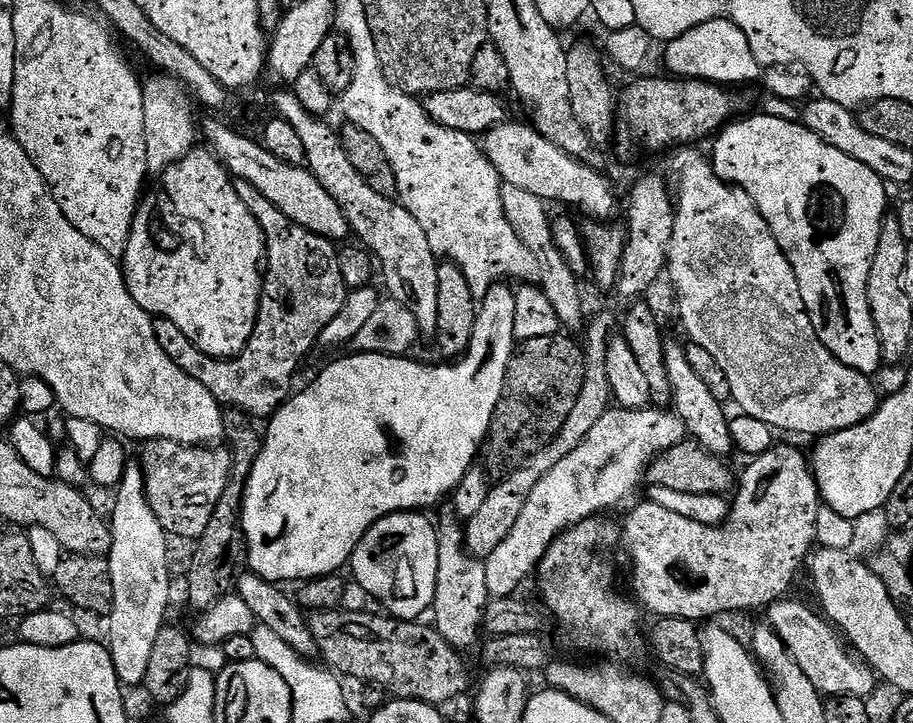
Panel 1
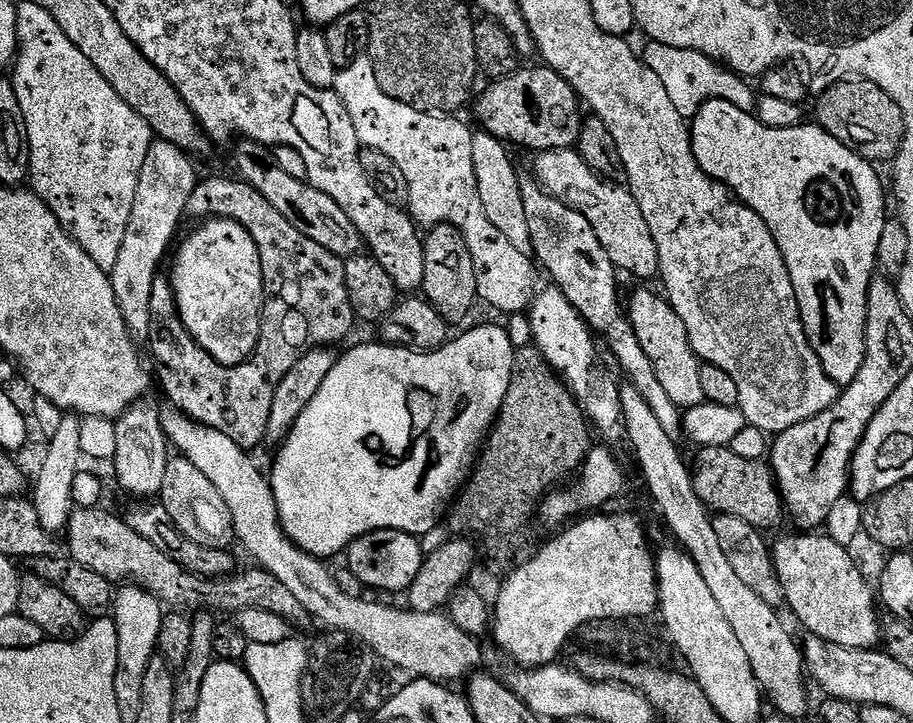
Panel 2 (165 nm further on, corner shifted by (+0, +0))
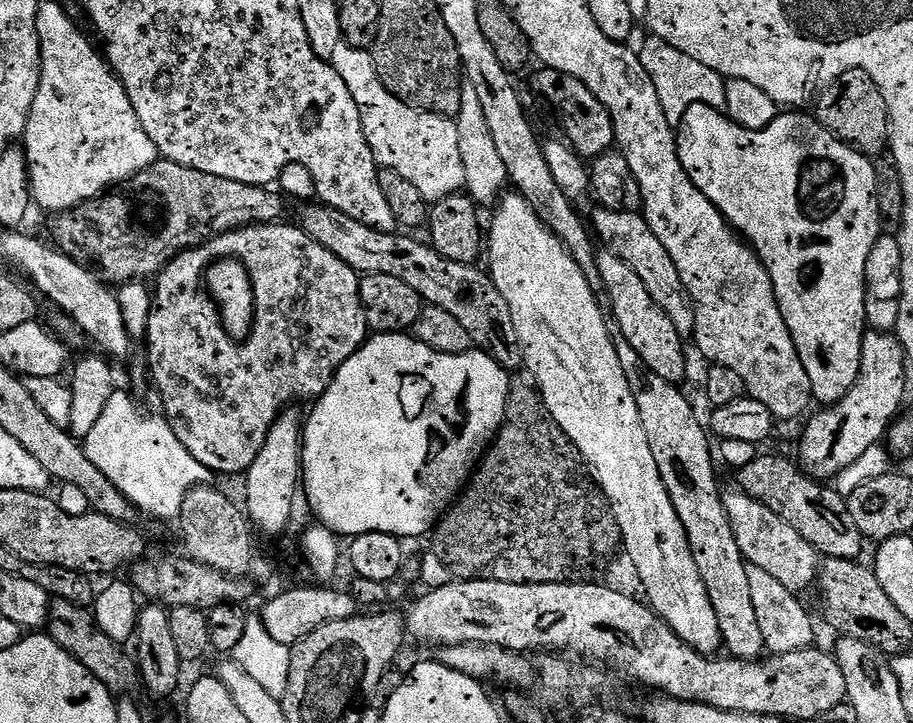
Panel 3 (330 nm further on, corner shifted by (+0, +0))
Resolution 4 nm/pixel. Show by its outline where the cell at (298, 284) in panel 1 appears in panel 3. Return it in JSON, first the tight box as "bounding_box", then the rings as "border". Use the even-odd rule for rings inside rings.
{"bounding_box":[146,222,370,476],"border":[[[277,222],[274,224],[249,224],[247,228],[233,228],[227,232],[221,232],[220,235],[207,240],[205,244],[199,244],[197,248],[191,248],[185,252],[179,252],[171,262],[155,277],[154,291],[152,292],[152,309],[150,310],[150,322],[148,323],[148,334],[146,345],[148,344],[148,360],[146,359],[146,368],[150,373],[150,380],[156,383],[156,388],[160,391],[160,404],[162,415],[167,420],[170,430],[186,446],[190,455],[200,463],[203,468],[208,469],[209,473],[225,472],[232,476],[235,472],[239,474],[247,473],[249,466],[258,458],[258,450],[262,448],[262,442],[266,440],[266,434],[270,426],[274,424],[277,416],[285,411],[295,400],[315,401],[330,386],[330,382],[336,376],[338,371],[347,360],[351,358],[356,351],[369,339],[370,329],[364,321],[364,311],[360,301],[360,282],[361,277],[342,258],[330,254],[326,246],[314,242],[295,223]],[[231,258],[240,261],[245,270],[248,271],[248,277],[254,290],[256,299],[256,321],[252,324],[252,332],[248,339],[237,343],[236,356],[212,356],[212,320],[214,324],[214,308],[210,303],[210,297],[206,291],[206,273],[209,264],[221,259]]]}

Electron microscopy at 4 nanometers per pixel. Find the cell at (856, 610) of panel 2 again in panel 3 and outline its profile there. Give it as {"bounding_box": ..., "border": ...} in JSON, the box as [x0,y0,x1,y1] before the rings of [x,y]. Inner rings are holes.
{"bounding_box":[723,490,818,594],"border":[[[733,490],[723,493],[724,506],[728,515],[730,530],[738,542],[738,550],[744,555],[745,561],[758,570],[766,570],[777,582],[782,582],[786,590],[797,594],[804,594],[808,587],[815,585],[818,580],[818,553],[816,549],[794,530],[787,522],[782,522],[774,510],[762,506],[745,492]]]}

